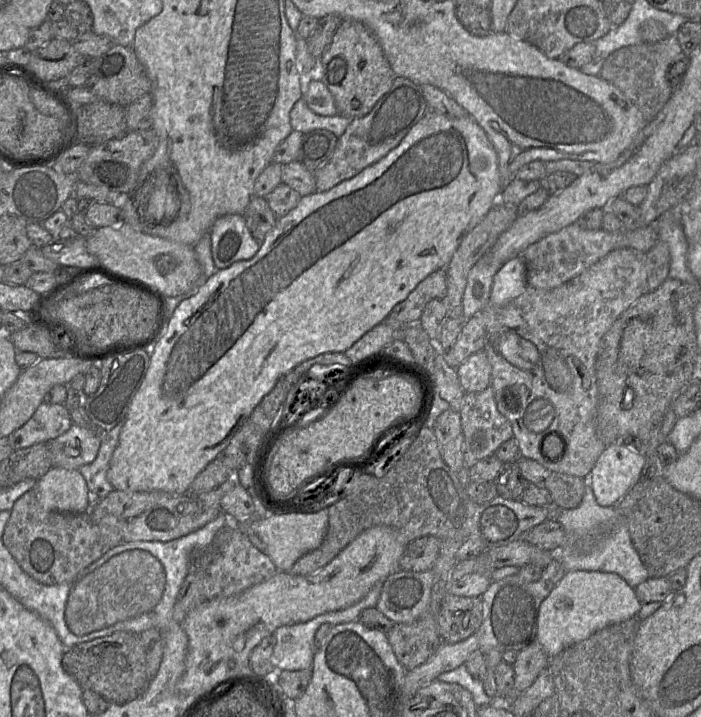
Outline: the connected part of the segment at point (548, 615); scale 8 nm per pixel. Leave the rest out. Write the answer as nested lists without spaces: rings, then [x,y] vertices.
[[[569,571],[540,605],[535,641],[554,657],[611,624],[637,616],[642,604],[635,589],[616,573]]]

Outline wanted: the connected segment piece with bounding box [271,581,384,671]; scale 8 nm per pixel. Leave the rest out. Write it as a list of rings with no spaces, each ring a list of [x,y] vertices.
[[[384,581],[377,582],[363,599],[349,608],[324,613],[307,622],[285,625],[277,628],[273,634],[276,638],[276,644],[271,656],[271,661],[274,664],[276,670],[298,671],[311,668],[313,657],[316,652],[315,635],[319,627],[323,624],[337,625],[341,623],[359,621],[359,616],[363,610],[376,607],[380,597],[383,582]]]

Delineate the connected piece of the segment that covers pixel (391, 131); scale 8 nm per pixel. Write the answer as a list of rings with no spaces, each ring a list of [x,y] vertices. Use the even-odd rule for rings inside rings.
[[[395,76],[389,91],[379,99],[373,109],[368,114],[351,120],[345,132],[338,138],[331,158],[312,171],[316,182],[316,192],[330,190],[383,158],[399,145],[411,128],[429,110],[420,85],[416,85],[407,78]]]

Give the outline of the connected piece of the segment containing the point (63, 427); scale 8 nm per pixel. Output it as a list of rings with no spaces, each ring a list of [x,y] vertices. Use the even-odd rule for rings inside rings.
[[[42,403],[31,418],[8,436],[14,450],[48,443],[68,431],[73,422],[64,404]]]

